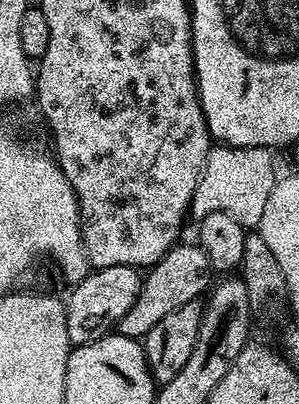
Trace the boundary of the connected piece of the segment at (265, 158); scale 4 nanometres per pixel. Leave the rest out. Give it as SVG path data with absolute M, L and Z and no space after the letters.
M213 146L208 152L204 172L200 174L200 180L194 189L191 218L199 221L210 217L210 213L225 211L246 229L259 228L266 201L270 201L270 193L278 178L272 155L273 152L267 147Z

